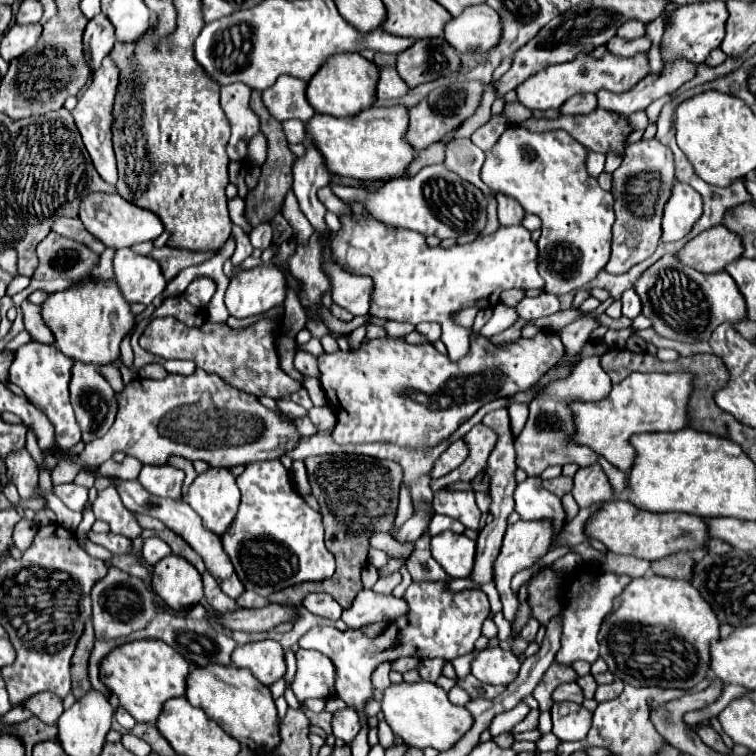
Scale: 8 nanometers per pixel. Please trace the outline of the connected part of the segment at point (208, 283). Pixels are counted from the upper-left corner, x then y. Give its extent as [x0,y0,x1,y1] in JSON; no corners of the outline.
[183,277,215,309]

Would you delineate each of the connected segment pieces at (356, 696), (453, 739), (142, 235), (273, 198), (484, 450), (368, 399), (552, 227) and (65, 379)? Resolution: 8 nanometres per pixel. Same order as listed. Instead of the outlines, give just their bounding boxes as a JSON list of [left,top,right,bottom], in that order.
[[299,581,489,723],[383,681,473,751],[79,193,163,249],[245,91,293,227],[431,423,497,489],[319,329,565,447],[481,125,615,295],[9,341,81,447]]

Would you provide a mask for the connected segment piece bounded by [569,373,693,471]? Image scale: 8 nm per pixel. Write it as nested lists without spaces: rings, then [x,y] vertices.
[[[633,373],[611,387],[611,393],[597,403],[573,403],[575,431],[569,441],[591,447],[621,471],[629,471],[635,449],[629,437],[649,431],[679,431],[687,425],[687,397],[691,387],[689,373]]]

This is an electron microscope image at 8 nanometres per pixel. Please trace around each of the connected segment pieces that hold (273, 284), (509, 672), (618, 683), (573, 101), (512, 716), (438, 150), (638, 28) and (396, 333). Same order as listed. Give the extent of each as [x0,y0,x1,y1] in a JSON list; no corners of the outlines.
[[225,265,285,319],[471,647,521,687],[595,679,623,703],[559,93,597,115],[489,701,530,737],[409,141,445,177],[617,21,645,41],[383,321,413,337]]

